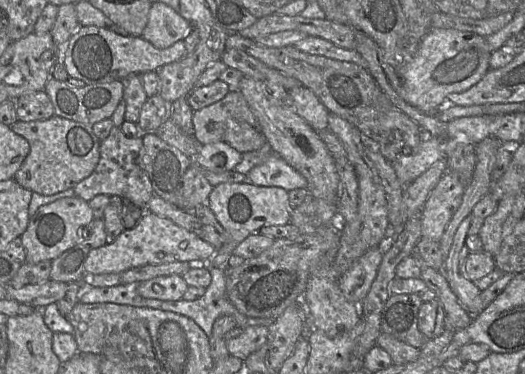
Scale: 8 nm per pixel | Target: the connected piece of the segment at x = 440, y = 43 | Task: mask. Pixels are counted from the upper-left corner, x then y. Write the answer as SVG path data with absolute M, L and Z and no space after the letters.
M431 28L413 59L400 70L404 100L426 112L438 112L449 94L464 92L489 71L490 49L479 34L456 29Z

